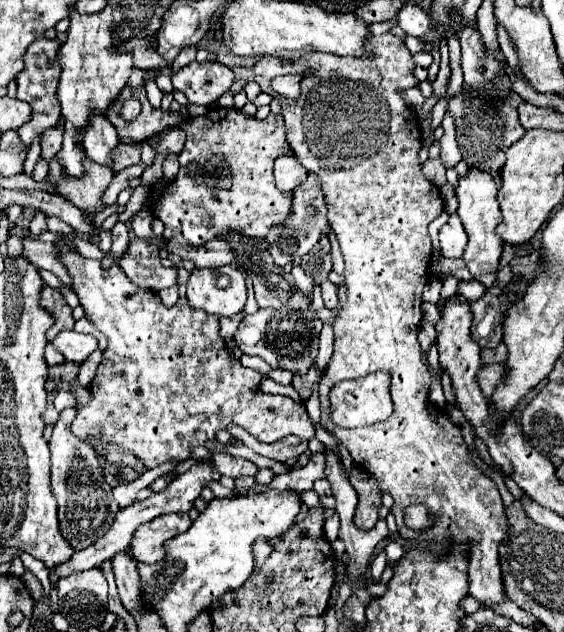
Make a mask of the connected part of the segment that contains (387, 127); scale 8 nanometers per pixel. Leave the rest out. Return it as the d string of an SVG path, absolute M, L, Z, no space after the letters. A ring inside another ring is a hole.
M382 34L382 36L370 36L366 42L364 42L364 56L356 58L356 56L336 56L336 54L326 54L326 52L308 52L304 54L302 58L298 60L282 60L282 58L276 58L276 56L264 56L260 58L256 64L254 64L254 74L256 74L256 82L260 84L262 92L270 94L270 96L276 96L282 104L282 116L284 116L284 122L286 122L286 140L292 148L292 152L298 156L300 164L308 170L308 172L316 172L322 180L322 188L324 188L324 198L326 198L326 204L328 204L328 222L330 222L330 228L334 230L338 242L340 242L340 248L342 248L342 254L344 254L344 262L346 262L346 270L344 270L344 276L348 276L348 280L344 280L344 284L348 282L348 298L346 298L346 304L338 316L338 320L334 322L334 334L336 334L336 340L334 340L334 354L332 354L332 360L320 380L320 408L322 408L322 426L326 430L330 430L344 446L346 450L350 452L350 456L354 458L356 464L364 466L368 472L372 472L374 476L378 476L378 482L382 486L384 492L390 492L392 498L394 498L394 506L392 506L392 514L396 516L396 524L398 524L398 532L412 540L412 538L418 538L424 536L426 542L432 542L432 540L440 540L444 536L452 536L452 542L466 542L470 540L470 568L468 568L468 582L470 582L470 596L474 596L476 600L480 602L486 602L486 604L500 604L504 600L508 600L506 596L506 590L504 590L504 578L500 574L500 558L498 558L498 546L502 542L502 538L506 536L506 530L508 530L508 522L506 522L506 514L504 514L504 506L502 506L502 500L500 500L500 492L494 484L492 478L488 478L472 460L472 454L468 450L468 446L464 444L464 438L462 438L462 432L460 432L460 426L456 426L448 414L444 410L436 410L436 406L428 400L428 388L430 388L430 374L426 370L426 366L422 364L420 360L420 344L418 344L418 324L422 320L422 310L420 310L420 304L422 304L422 290L426 286L426 282L430 280L430 260L432 260L432 240L430 240L430 234L428 234L428 224L444 210L444 202L442 202L442 196L438 192L438 188L434 184L430 184L422 170L420 170L420 160L418 160L418 150L420 150L420 124L418 124L418 118L414 114L414 110L408 108L408 104L404 102L402 94L404 90L408 88L414 88L418 86L418 78L414 76L414 60L412 60L412 54L408 52L408 48L404 46L404 42L392 34ZM304 68L316 68L316 80L300 80L300 96L290 100L286 96L280 96L276 94L272 88L270 88L270 82L278 76L286 76L286 74L302 74ZM372 372L388 372L390 374L390 396L392 396L392 404L394 404L394 412L390 414L390 418L386 418L384 422L376 422L372 426L362 426L362 428L338 428L332 424L330 420L330 400L328 400L328 392L332 390L334 384L342 382L342 380L356 380L356 378L362 378L362 376L368 376ZM410 504L424 504L428 508L428 512L434 516L434 524L426 530L412 530L406 526L404 522L404 510L406 506Z

